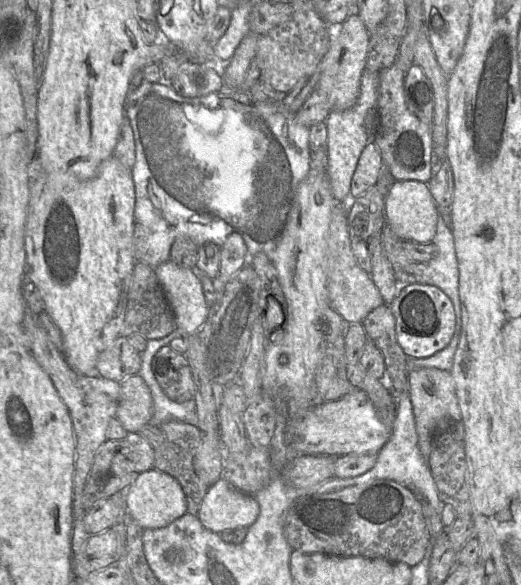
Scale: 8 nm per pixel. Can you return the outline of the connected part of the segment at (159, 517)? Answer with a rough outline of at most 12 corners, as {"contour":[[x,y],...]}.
{"contour":[[152,468],[125,493],[127,517],[163,528],[187,513],[179,482]]}

